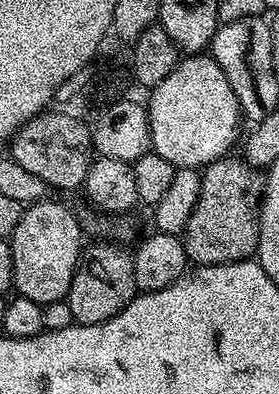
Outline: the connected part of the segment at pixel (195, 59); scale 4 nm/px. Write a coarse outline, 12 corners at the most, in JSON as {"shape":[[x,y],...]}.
{"shape":[[209,54],[152,88],[150,147],[204,170],[235,151],[236,90]]}

